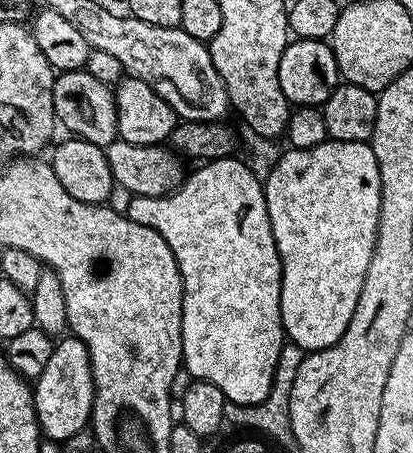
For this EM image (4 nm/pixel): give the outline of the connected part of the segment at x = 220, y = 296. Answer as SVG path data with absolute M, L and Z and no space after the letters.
M236 156L215 158L213 160L206 160L204 163L198 164L197 170L193 174L186 176L182 180L180 186L173 190L172 193L165 193L161 197L134 197L131 203L131 211L127 214L131 220L135 223L143 223L147 227L151 227L155 231L159 231L159 235L163 235L163 239L167 239L167 247L171 247L171 251L175 255L177 265L181 269L181 286L183 287L183 311L181 312L181 359L183 362L184 372L190 378L206 381L207 383L215 383L215 387L219 387L219 391L223 391L226 402L233 405L258 405L263 403L263 399L267 399L267 395L271 391L271 383L273 382L273 376L275 375L275 367L277 366L277 360L281 354L282 345L286 344L287 338L285 335L285 329L281 325L281 256L277 250L277 244L275 243L275 235L271 231L271 219L267 215L267 199L265 198L265 191L263 188L263 182L255 176L248 164L244 160L236 161Z

